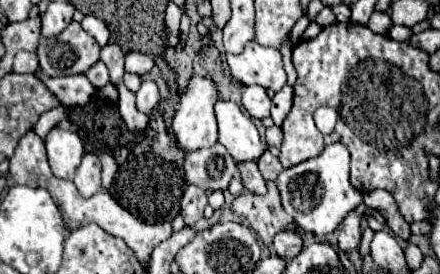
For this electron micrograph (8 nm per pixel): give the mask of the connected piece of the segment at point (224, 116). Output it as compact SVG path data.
M230 100L216 104L218 142L228 150L236 162L258 160L266 146L260 142L260 134L254 122Z

